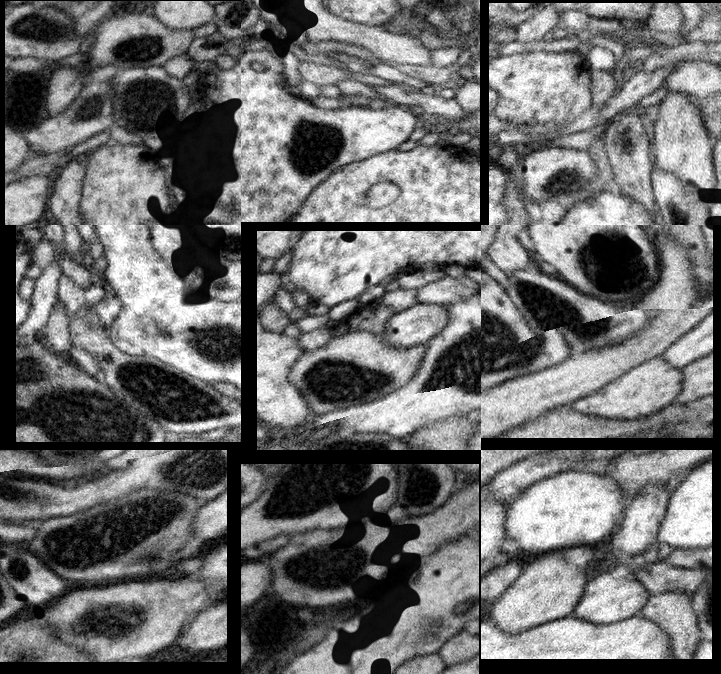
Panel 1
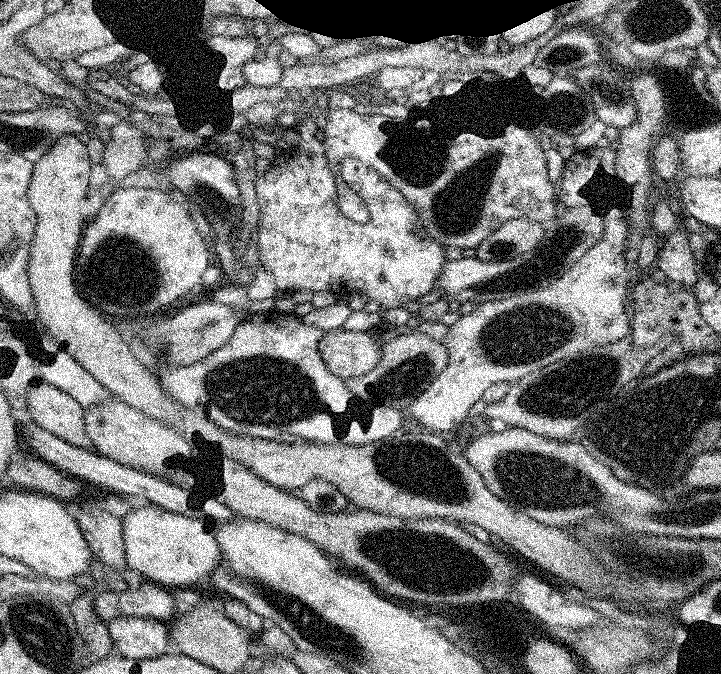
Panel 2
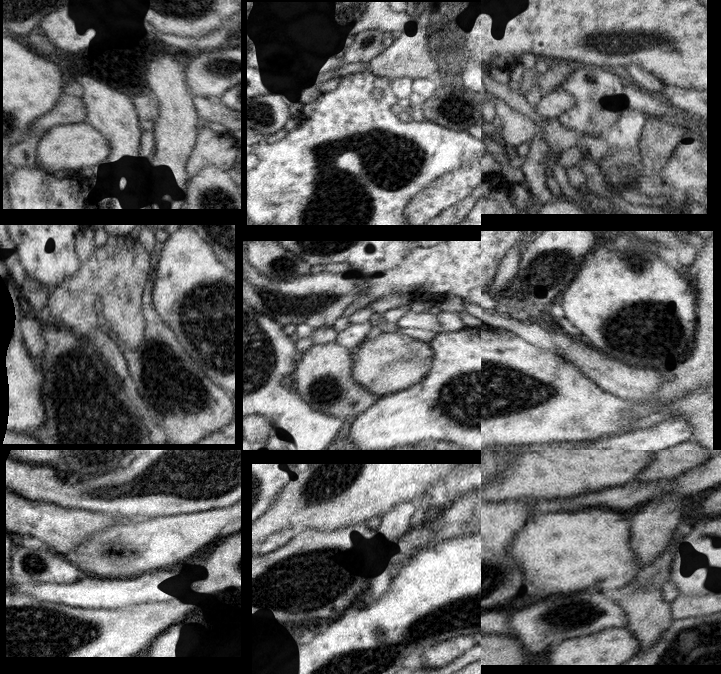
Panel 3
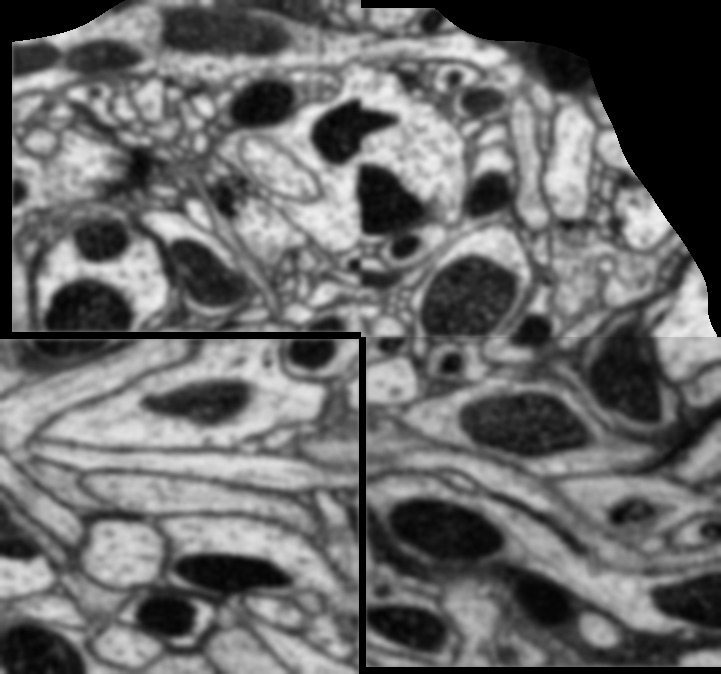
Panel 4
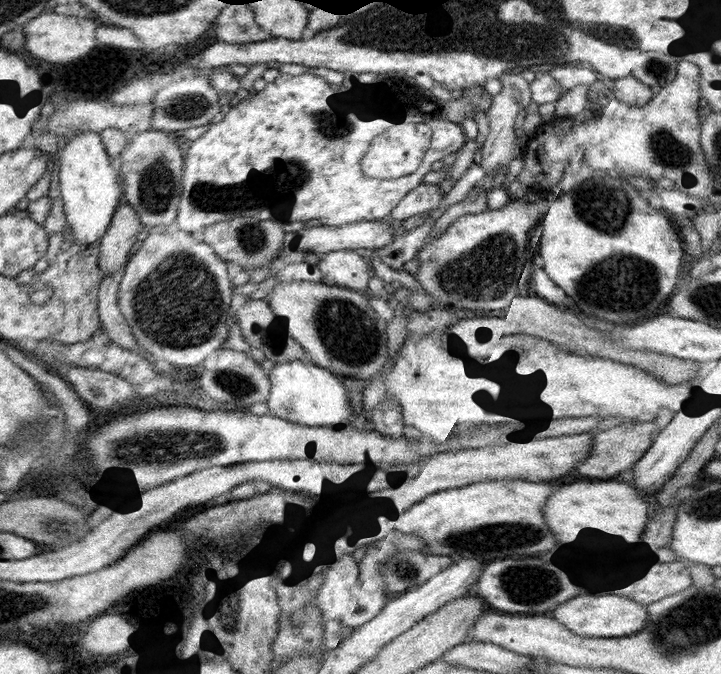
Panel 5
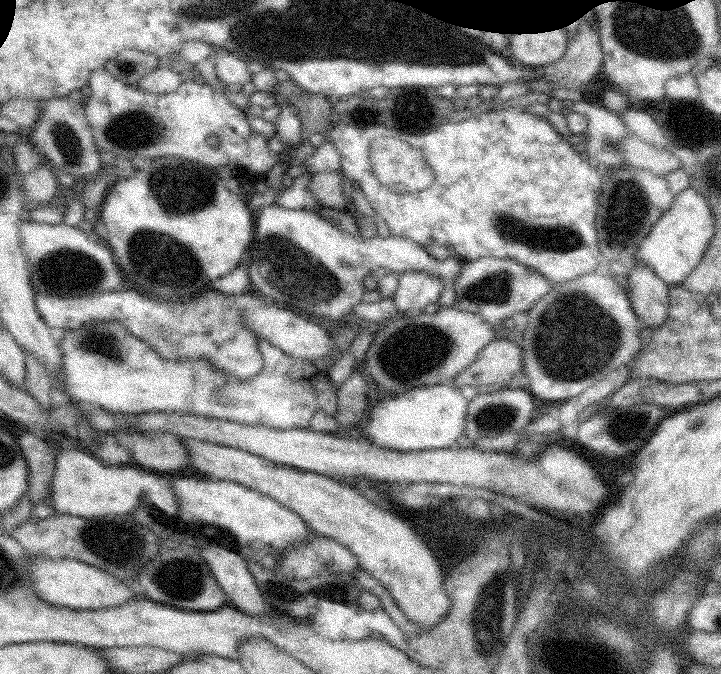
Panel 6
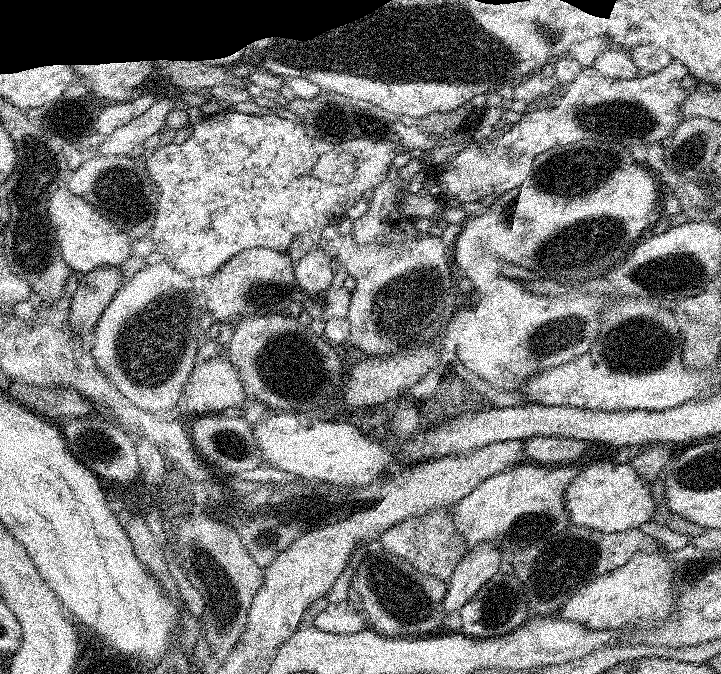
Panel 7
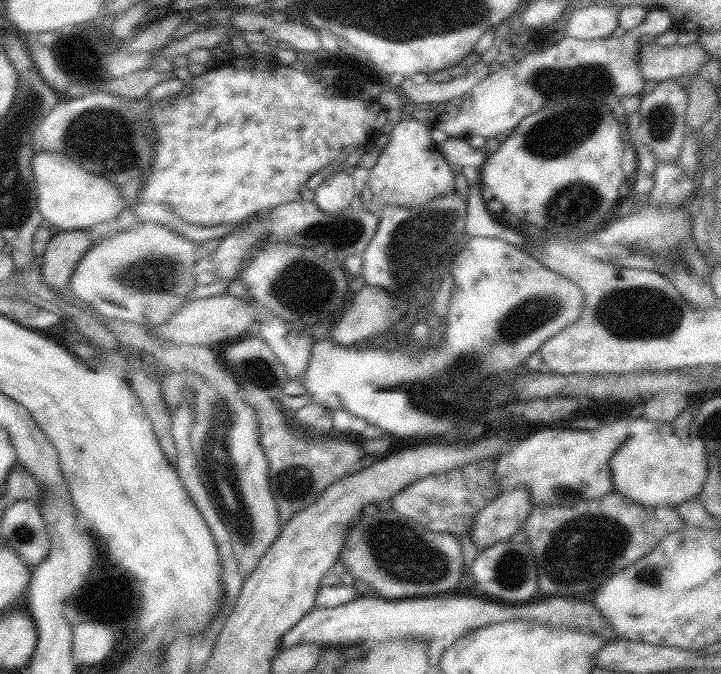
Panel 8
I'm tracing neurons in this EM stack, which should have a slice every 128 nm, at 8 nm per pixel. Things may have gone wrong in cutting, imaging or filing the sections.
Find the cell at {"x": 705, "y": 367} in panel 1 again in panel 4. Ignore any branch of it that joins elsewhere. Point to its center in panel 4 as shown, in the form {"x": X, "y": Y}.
{"x": 61, "y": 482}

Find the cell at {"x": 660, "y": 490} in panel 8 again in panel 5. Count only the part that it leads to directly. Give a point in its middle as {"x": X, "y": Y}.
{"x": 593, "y": 518}

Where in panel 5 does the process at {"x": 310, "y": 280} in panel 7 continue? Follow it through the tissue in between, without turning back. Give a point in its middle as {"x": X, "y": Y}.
{"x": 347, "y": 269}

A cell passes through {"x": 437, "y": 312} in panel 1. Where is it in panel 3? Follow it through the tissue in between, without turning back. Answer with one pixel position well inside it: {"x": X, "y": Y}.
{"x": 391, "y": 365}

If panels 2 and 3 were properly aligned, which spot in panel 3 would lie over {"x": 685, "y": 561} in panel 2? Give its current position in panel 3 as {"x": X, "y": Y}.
{"x": 69, "y": 528}

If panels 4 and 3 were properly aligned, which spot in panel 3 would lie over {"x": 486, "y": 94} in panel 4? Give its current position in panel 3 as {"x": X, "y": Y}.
{"x": 222, "y": 110}

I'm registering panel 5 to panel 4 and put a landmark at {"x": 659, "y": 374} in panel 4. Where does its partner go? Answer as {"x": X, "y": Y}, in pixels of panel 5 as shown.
{"x": 1, "y": 413}

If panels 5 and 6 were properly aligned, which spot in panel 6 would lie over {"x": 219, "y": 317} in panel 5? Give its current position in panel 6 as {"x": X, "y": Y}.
{"x": 525, "y": 355}

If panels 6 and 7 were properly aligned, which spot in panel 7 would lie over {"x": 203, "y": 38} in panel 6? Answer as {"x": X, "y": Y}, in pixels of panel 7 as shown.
{"x": 556, "y": 64}

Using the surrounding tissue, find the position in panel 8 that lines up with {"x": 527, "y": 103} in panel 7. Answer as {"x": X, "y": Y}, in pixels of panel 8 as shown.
{"x": 522, "y": 43}

